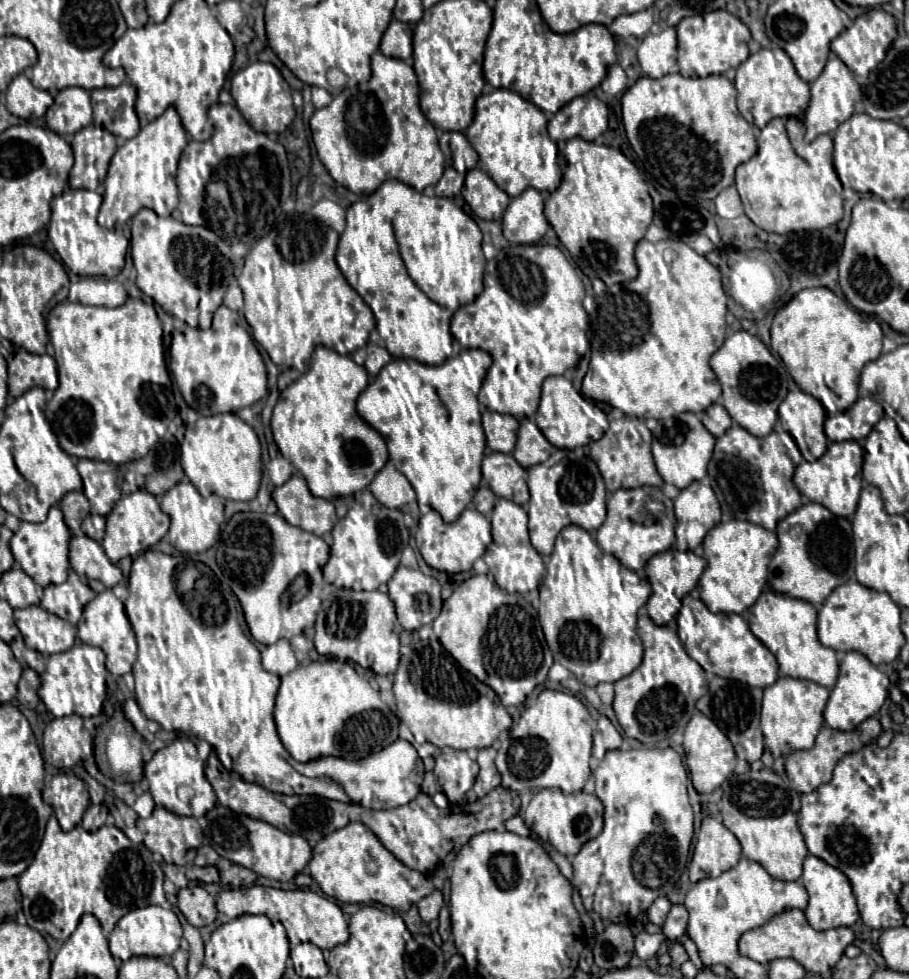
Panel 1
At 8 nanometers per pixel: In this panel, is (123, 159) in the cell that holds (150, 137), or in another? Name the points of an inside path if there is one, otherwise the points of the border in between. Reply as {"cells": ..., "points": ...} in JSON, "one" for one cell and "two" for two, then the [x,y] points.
{"cells":"one","points":[[136,155]]}

